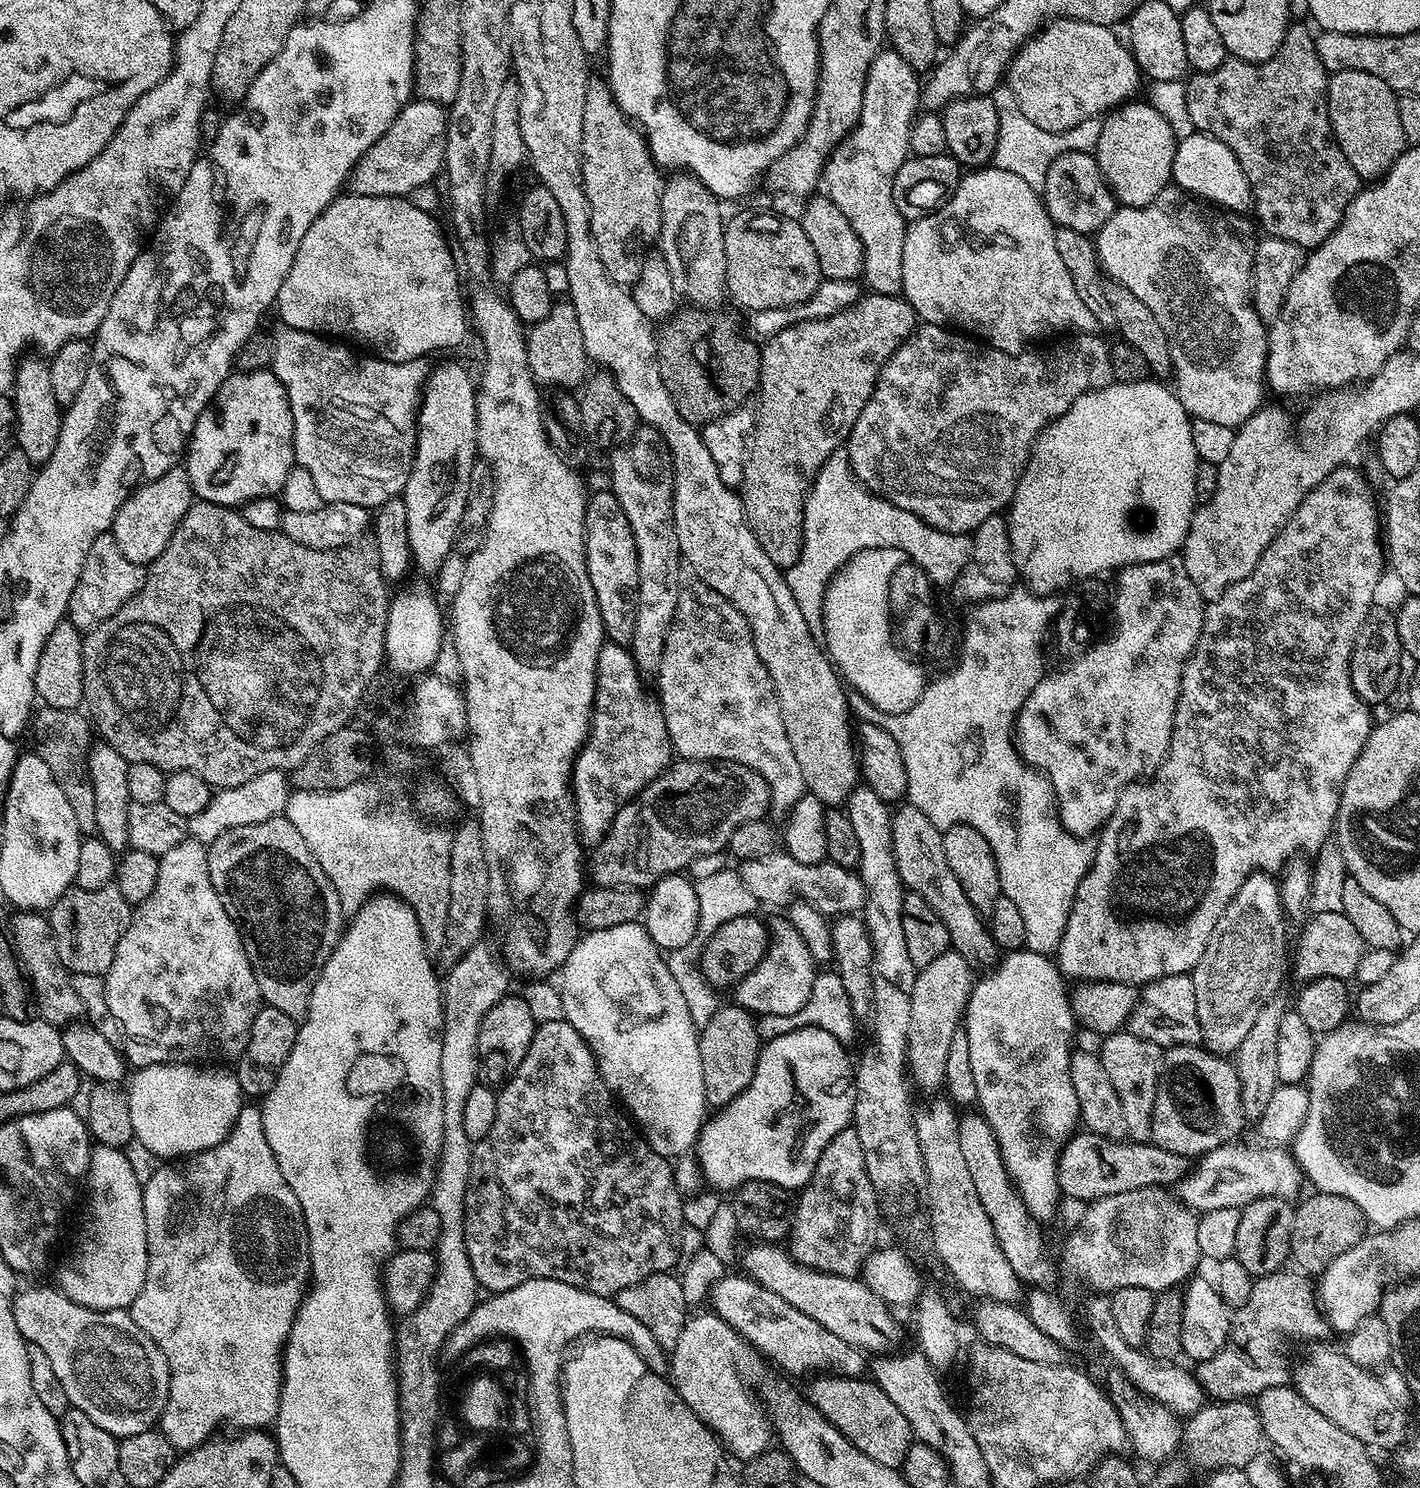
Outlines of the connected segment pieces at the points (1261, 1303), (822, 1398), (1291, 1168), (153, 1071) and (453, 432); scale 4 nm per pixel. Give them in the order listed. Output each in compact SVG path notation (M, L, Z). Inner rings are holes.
M1281 1270L1253 1279L1250 1298L1231 1313L1228 1340L1214 1358L1195 1365L1194 1375L1203 1395L1213 1401L1255 1398L1262 1390L1288 1384L1290 1364L1284 1357L1284 1340L1320 1342L1330 1329L1318 1307L1318 1292L1299 1270Z
M820 1374L813 1380L816 1381L809 1386L808 1392L806 1388L808 1403L813 1404L851 1444L858 1446L862 1454L874 1458L874 1462L882 1462L882 1466L899 1469L903 1465L914 1442L912 1427L875 1380L831 1374Z
M1235 1140L1223 1144L1202 1156L1176 1185L1177 1199L1199 1214L1210 1210L1242 1209L1258 1198L1292 1200L1297 1197L1295 1195L1304 1186L1304 1175L1287 1149L1240 1143Z
M151 1064L133 1071L132 1085L127 1085L130 1102L130 1122L134 1122L133 1137L161 1158L187 1158L193 1152L218 1146L232 1128L242 1107L242 1093L235 1071L224 1066L190 1064Z
M440 364L431 369L424 384L424 395L416 410L416 456L404 487L402 497L407 511L409 548L412 564L424 572L436 572L448 555L453 555L456 531L462 522L462 510L466 510L466 498L470 494L470 470L478 462L476 450L476 393L477 381L460 364Z

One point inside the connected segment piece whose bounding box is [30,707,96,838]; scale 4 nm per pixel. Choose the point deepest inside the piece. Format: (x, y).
(62, 738)

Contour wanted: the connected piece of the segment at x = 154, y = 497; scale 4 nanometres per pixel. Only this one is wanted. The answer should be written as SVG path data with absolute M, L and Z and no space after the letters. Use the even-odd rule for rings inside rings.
M177 466L166 470L156 480L148 484L142 484L122 502L122 506L116 511L116 517L110 529L114 542L118 542L118 550L130 558L135 564L149 565L166 550L166 542L174 534L178 522L190 510L194 503L192 495L192 483L188 477L187 467Z

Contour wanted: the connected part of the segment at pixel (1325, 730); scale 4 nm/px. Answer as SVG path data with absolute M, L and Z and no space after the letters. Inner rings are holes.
M1352 467L1335 468L1321 484L1307 492L1298 510L1294 510L1292 517L1284 524L1284 529L1272 539L1270 546L1266 546L1262 558L1258 558L1258 566L1254 566L1254 570L1250 570L1242 582L1234 582L1234 586L1230 586L1205 607L1202 634L1196 649L1192 651L1192 657L1184 663L1168 754L1151 779L1144 782L1149 784L1128 784L1120 791L1116 809L1104 823L1095 841L1092 869L1082 878L1076 891L1076 901L1072 903L1066 930L1054 953L1056 963L1069 981L1109 980L1118 984L1143 986L1163 976L1191 973L1210 942L1214 926L1218 926L1218 918L1222 918L1226 906L1252 872L1279 873L1285 865L1304 854L1300 852L1319 852L1333 835L1340 805L1340 789L1344 787L1374 727L1373 709L1362 698L1358 698L1350 682L1348 663L1352 657L1356 631L1377 599L1376 587L1380 584L1384 568L1386 572L1386 548L1381 540L1382 512L1368 489L1367 478Z

